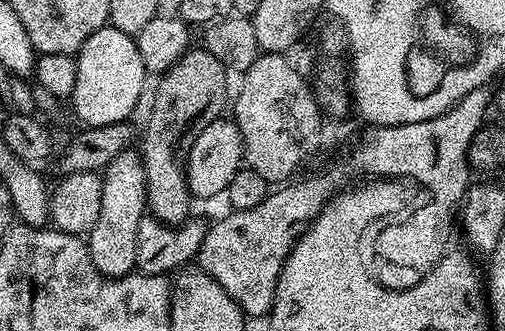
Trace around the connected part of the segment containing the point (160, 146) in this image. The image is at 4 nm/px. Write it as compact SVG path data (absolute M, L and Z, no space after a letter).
M189 49L155 80L156 92L152 95L152 112L148 115L148 132L138 146L146 173L147 210L151 218L173 225L179 225L189 218L188 154L194 141L198 141L198 133L225 114L230 99L228 77L230 71L222 61L205 49Z

